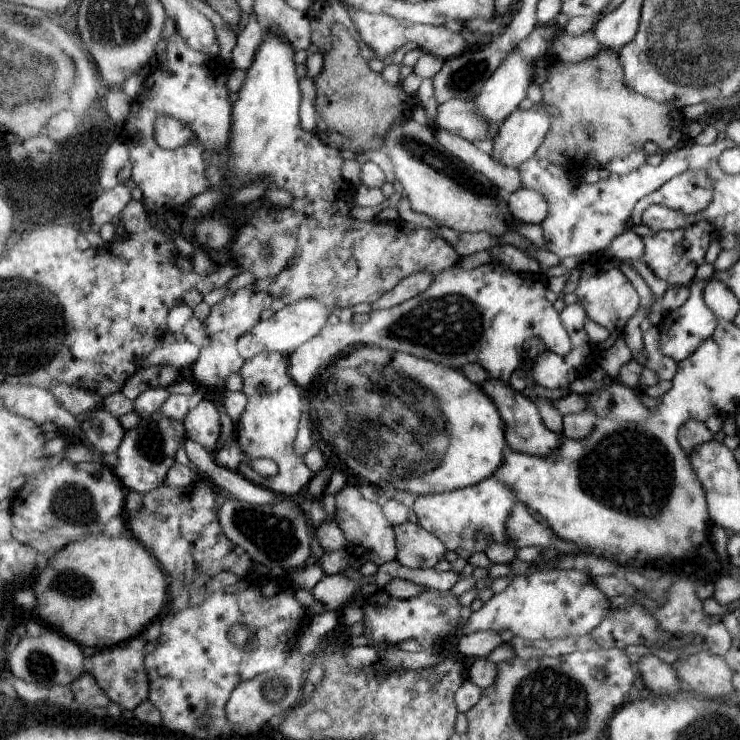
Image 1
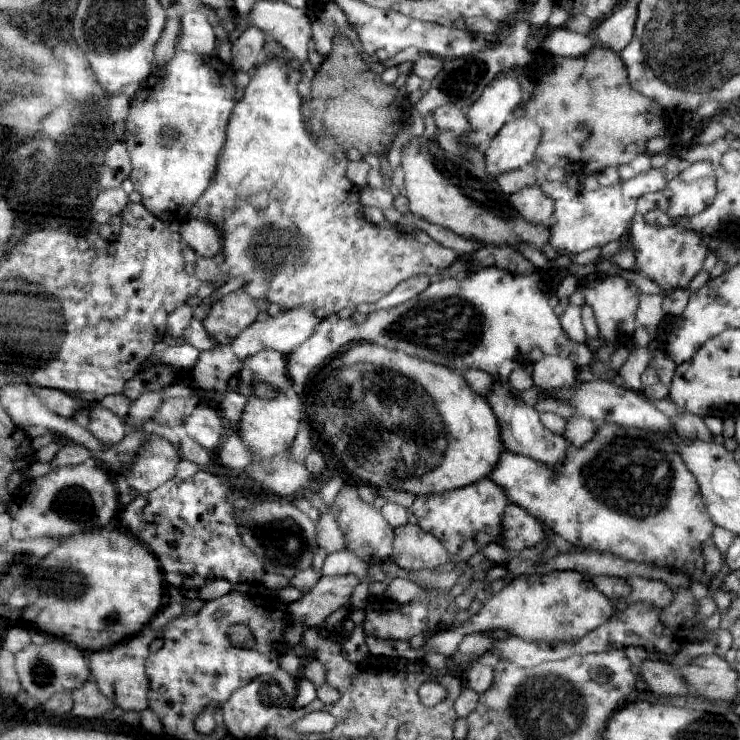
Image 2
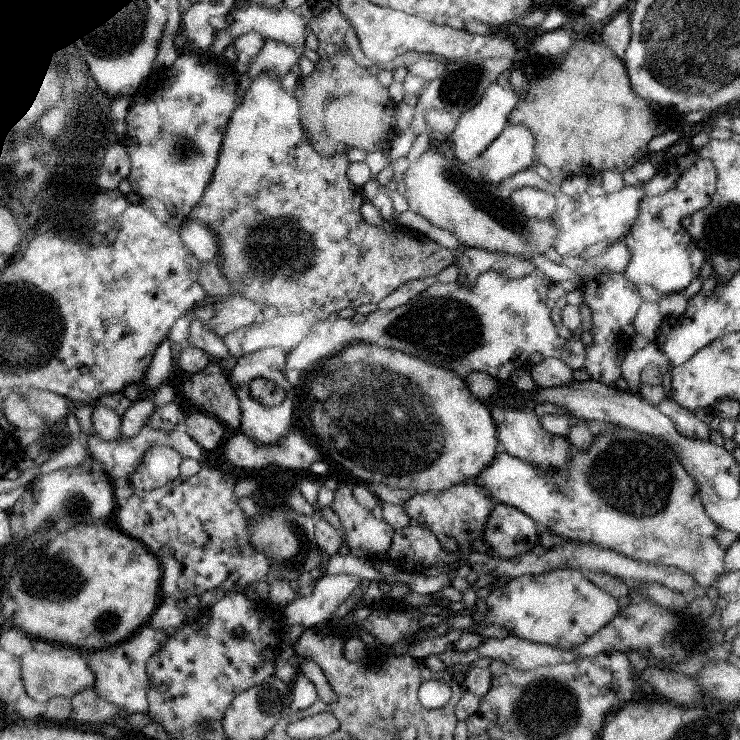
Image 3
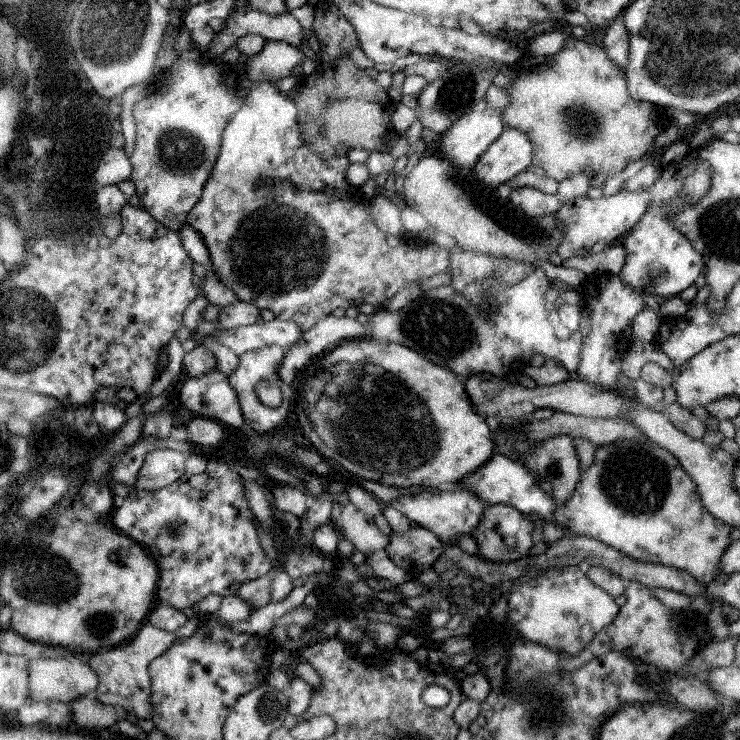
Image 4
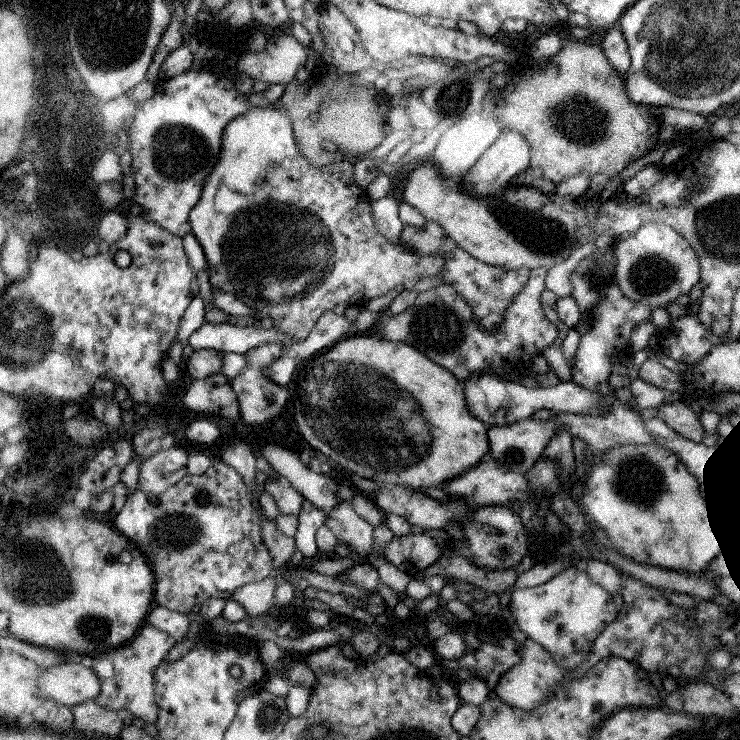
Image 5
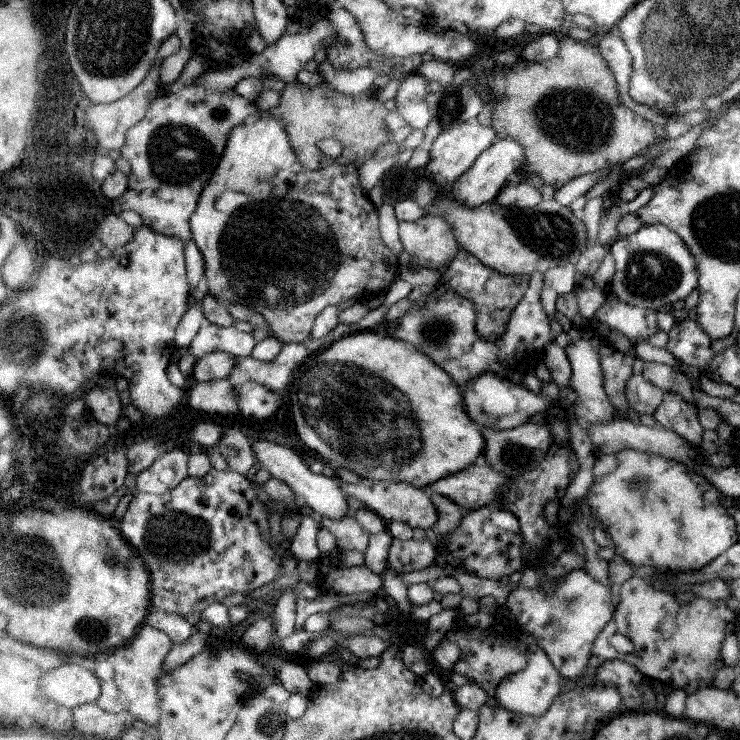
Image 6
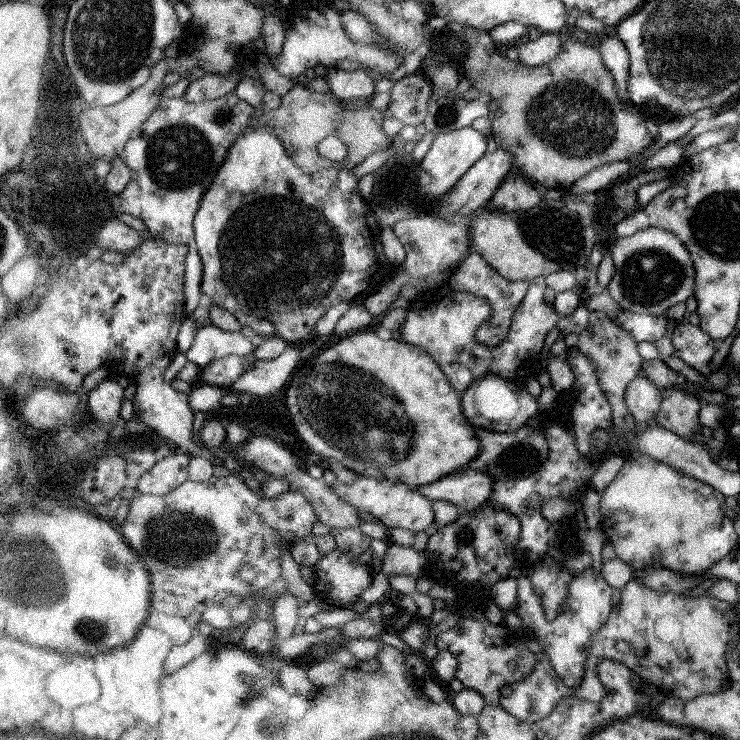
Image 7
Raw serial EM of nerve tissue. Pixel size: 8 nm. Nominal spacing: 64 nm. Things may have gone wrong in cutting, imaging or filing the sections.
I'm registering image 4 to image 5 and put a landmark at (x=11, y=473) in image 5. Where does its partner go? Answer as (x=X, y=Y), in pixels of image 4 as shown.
(x=11, y=473)

